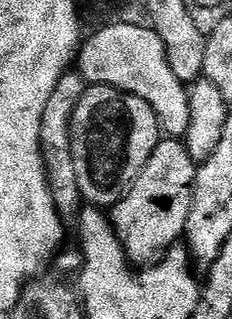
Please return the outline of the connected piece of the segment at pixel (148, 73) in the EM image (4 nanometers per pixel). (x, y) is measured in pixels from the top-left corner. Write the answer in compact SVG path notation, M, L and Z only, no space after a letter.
M108 24L100 28L92 37L81 43L78 53L78 71L89 85L104 84L108 88L117 88L120 92L129 92L142 102L146 102L154 110L160 120L160 127L169 137L183 138L186 126L190 126L190 102L188 90L182 81L170 70L170 62L166 58L166 50L162 38L155 27L143 28L140 24Z

